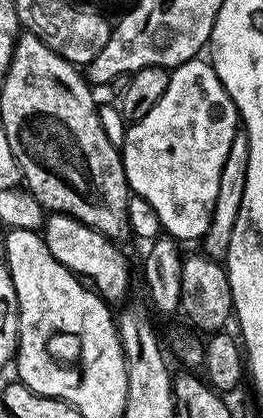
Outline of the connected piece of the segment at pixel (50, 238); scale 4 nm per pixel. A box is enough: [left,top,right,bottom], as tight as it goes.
[41,212,131,304]

